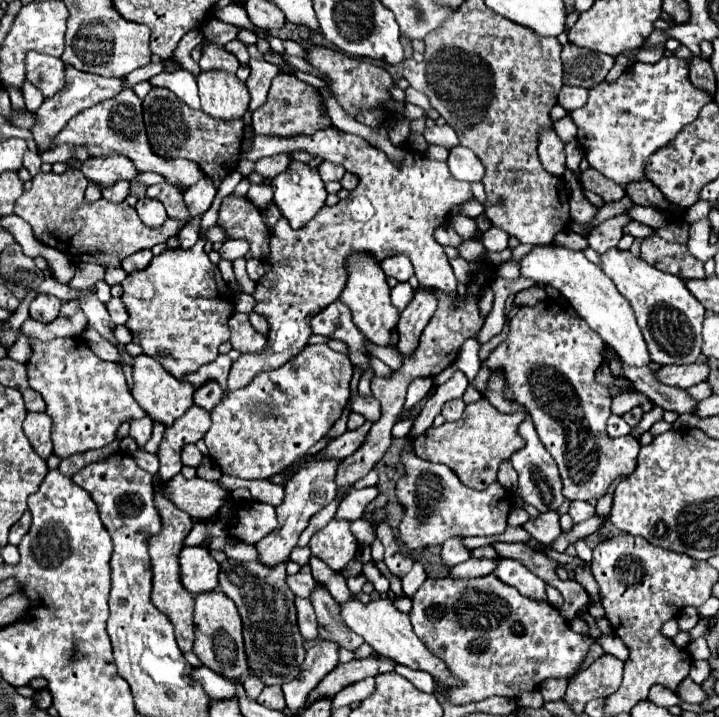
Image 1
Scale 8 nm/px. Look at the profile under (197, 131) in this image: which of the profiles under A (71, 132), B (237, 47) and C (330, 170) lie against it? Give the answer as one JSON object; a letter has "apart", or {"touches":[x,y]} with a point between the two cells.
{"A":{"touches":[157,153]},"B":"apart","C":"apart"}

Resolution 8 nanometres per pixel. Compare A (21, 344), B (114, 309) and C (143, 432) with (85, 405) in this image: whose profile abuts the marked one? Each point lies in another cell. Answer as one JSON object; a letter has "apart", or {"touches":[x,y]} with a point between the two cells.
{"A":{"touches":[31,350]},"B":"apart","C":{"touches":[138,419]}}

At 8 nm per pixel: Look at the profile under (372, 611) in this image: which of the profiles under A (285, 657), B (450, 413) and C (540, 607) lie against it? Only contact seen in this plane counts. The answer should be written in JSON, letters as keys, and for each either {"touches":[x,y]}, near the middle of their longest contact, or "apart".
{"A":"apart","B":"apart","C":{"touches":[427,647]}}

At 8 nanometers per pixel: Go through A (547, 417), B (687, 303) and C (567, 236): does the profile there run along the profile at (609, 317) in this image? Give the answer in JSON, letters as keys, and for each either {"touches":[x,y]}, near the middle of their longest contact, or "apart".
{"A":{"touches":[591,329]},"B":{"touches":[631,307]},"C":{"touches":[566,247]}}

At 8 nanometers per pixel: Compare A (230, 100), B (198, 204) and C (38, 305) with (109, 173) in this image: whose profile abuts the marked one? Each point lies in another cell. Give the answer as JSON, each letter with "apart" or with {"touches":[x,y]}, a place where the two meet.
{"A":"apart","B":"apart","C":"apart"}

